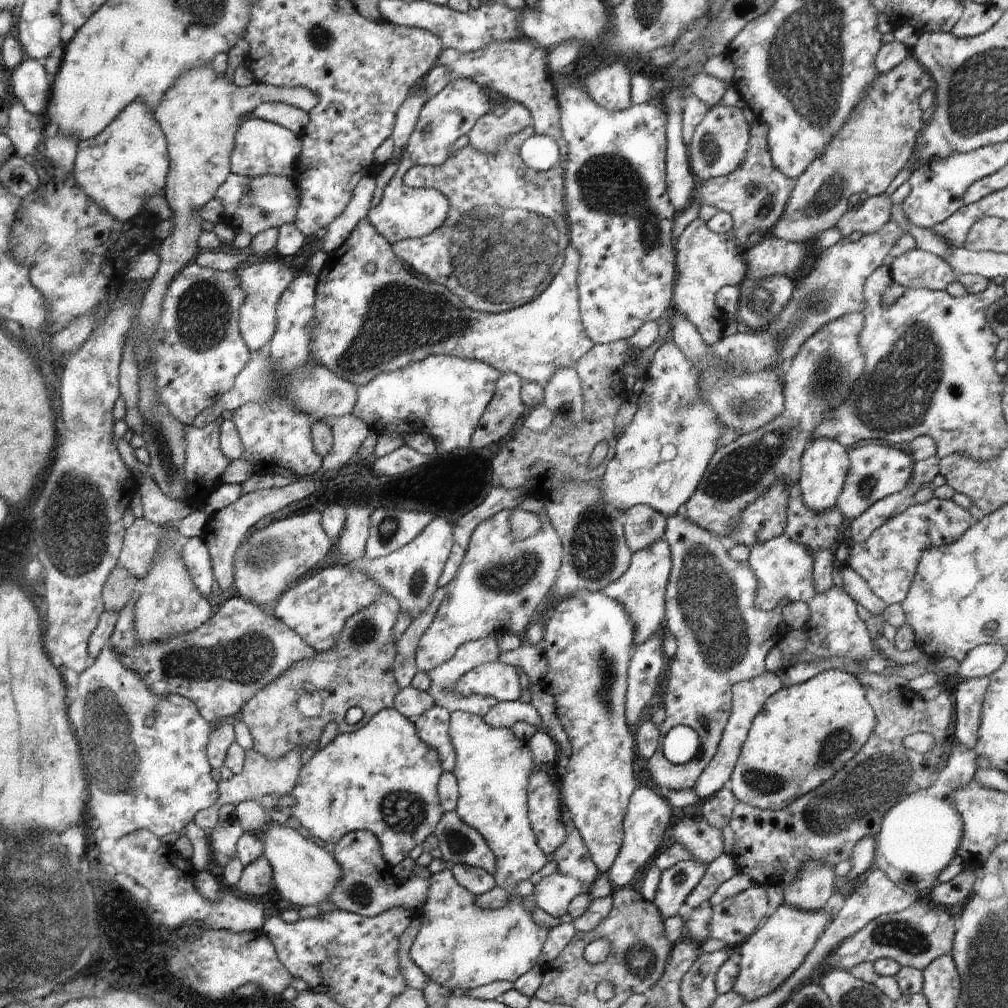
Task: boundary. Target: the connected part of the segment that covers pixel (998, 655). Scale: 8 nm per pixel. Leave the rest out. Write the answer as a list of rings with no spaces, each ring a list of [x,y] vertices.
[[[978,645],[960,663],[958,673],[967,679],[989,677],[1004,664],[1006,653],[1004,645]]]

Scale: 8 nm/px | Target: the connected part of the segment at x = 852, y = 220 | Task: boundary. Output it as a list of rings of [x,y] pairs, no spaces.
[[[882,193],[868,197],[857,206],[846,211],[836,223],[842,236],[849,238],[852,232],[872,233],[882,228],[891,218],[892,203],[890,195]]]

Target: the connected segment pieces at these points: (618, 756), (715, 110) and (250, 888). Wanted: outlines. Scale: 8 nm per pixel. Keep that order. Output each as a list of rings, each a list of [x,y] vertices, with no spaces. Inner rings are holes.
[[[587,591],[576,594],[572,597],[560,600],[553,610],[552,616],[545,622],[544,625],[544,638],[537,644],[545,652],[548,672],[546,676],[539,680],[542,686],[552,698],[555,700],[556,714],[560,719],[562,728],[566,731],[568,738],[572,744],[572,755],[569,757],[568,764],[566,765],[566,772],[561,781],[561,794],[563,795],[563,802],[569,810],[569,815],[573,820],[573,825],[577,828],[579,835],[582,837],[584,844],[588,847],[592,862],[598,867],[599,872],[608,872],[610,867],[614,864],[618,856],[622,841],[623,841],[623,820],[626,814],[629,798],[640,785],[636,776],[634,776],[634,762],[635,754],[633,752],[635,740],[633,731],[630,730],[626,717],[625,717],[625,702],[627,699],[627,670],[629,667],[630,659],[634,652],[634,630],[632,619],[626,614],[624,607],[619,601],[604,596],[600,591]]]
[[[722,103],[710,107],[687,145],[693,174],[696,174],[696,178],[700,178],[703,183],[708,179],[734,172],[745,159],[749,138],[749,125],[744,118],[743,109]]]
[[[262,855],[252,864],[245,866],[242,876],[237,884],[238,890],[246,896],[260,898],[270,892],[270,884],[273,882],[273,870],[268,859]]]

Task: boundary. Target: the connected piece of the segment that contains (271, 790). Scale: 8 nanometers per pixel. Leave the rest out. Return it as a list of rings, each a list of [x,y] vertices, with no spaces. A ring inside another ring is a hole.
[[[295,747],[286,756],[279,758],[277,761],[269,761],[254,749],[245,751],[245,761],[241,773],[234,775],[231,779],[222,779],[217,785],[219,788],[218,805],[223,804],[240,804],[242,801],[250,799],[259,800],[264,795],[271,794],[277,797],[284,794],[291,794],[295,784],[299,780],[299,774],[303,767],[302,752],[306,749]]]

